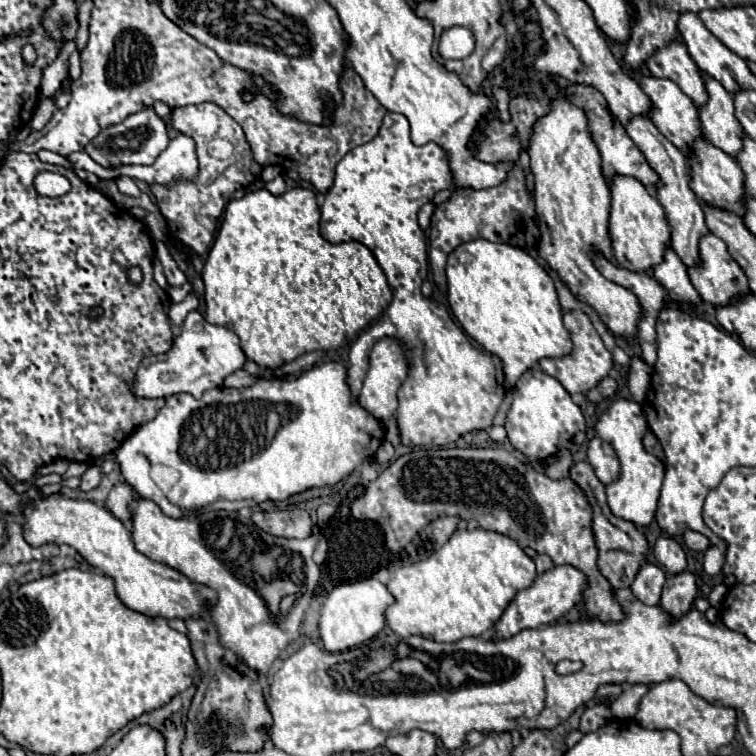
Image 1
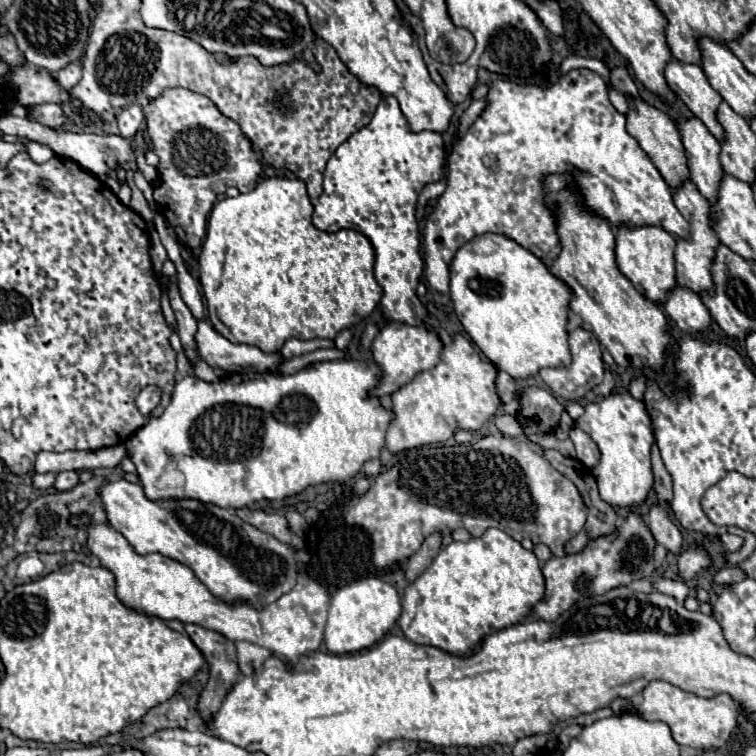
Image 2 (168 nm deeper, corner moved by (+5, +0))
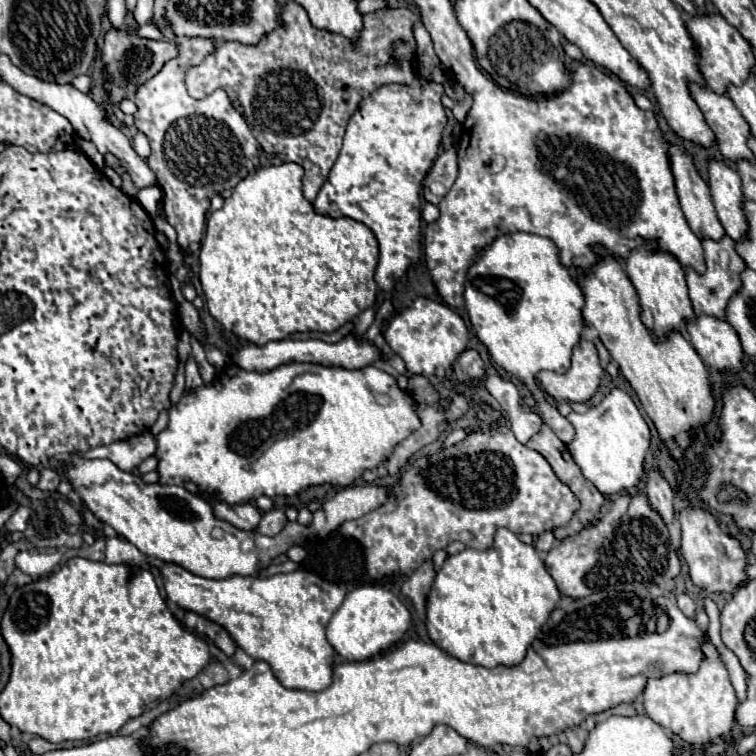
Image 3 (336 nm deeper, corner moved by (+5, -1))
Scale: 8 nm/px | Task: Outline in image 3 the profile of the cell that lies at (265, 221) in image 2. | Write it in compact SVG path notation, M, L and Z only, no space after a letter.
M280 163L280 165L258 167L258 169L254 169L254 173L250 173L246 179L242 179L234 187L232 197L224 201L222 209L208 215L206 235L204 235L204 241L200 247L200 273L198 273L202 289L204 289L208 311L220 323L222 329L226 329L226 331L234 333L238 339L250 341L254 345L266 345L270 341L280 341L280 339L286 339L290 333L296 333L296 331L332 333L338 327L352 321L358 315L358 309L362 313L364 309L372 307L376 301L378 285L374 281L374 271L378 265L378 241L376 241L374 233L364 223L354 221L350 217L334 219L334 217L316 213L312 203L306 201L306 197L302 195L302 175L304 175L304 169L298 163Z

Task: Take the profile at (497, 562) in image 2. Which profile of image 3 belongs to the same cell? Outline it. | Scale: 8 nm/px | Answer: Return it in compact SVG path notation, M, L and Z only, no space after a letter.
M498 529L492 549L464 549L462 553L446 559L428 595L426 629L440 649L450 653L452 657L458 657L460 661L484 667L514 667L522 663L534 637L542 631L542 625L548 621L550 613L560 601L562 593L548 573L538 551L532 545L522 543L512 531Z

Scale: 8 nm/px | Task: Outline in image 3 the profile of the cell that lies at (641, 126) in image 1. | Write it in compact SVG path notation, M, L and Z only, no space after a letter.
M726 235L722 241L706 239L704 245L704 257L706 257L706 273L698 275L694 269L686 269L686 281L690 289L690 299L696 313L706 313L710 317L718 317L720 321L726 319L726 301L734 295L734 289L738 289L738 273L746 269L746 263L736 253L736 243Z

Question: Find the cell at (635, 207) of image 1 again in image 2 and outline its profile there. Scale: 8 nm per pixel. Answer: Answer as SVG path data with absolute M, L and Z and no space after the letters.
M618 224L616 226L616 264L618 264L620 272L634 284L634 288L652 302L664 302L670 288L676 284L674 246L676 246L676 238L670 232L666 232L664 228L658 228L658 226L632 228L630 224Z

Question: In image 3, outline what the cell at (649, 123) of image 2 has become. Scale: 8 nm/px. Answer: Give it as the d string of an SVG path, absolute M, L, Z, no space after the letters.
M674 145L670 147L670 161L672 161L672 173L676 179L680 205L690 229L702 241L704 239L720 241L726 235L726 231L718 221L706 181L698 175L692 159L686 153L682 153L680 147Z

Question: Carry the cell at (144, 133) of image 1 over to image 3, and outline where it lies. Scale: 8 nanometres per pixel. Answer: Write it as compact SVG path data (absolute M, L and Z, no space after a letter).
M144 187L144 189L138 191L136 199L138 199L140 205L148 211L150 217L156 217L156 213L158 213L158 203L160 203L160 199L162 199L162 191L160 191L158 187Z

